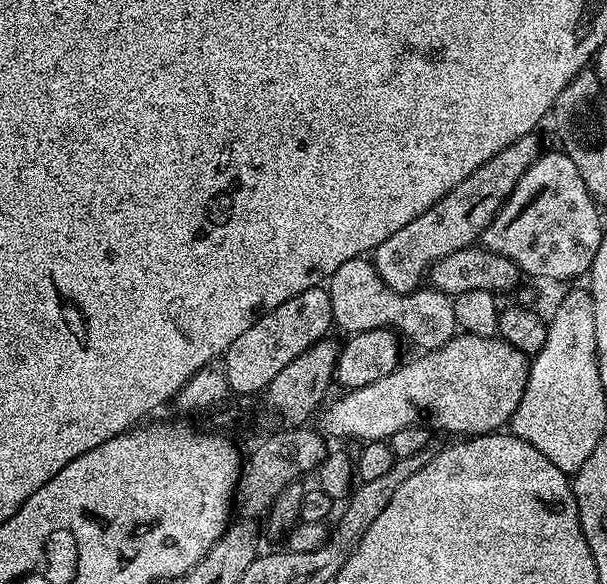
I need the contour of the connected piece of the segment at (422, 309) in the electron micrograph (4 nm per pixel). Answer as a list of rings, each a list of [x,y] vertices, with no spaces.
[[[360,257],[344,261],[344,264],[340,265],[340,268],[336,269],[336,272],[327,279],[326,288],[332,304],[333,324],[346,331],[345,334],[358,334],[376,328],[395,329],[403,338],[408,337],[416,346],[420,347],[419,350],[427,351],[446,344],[458,333],[458,322],[455,319],[451,296],[437,291],[433,287],[421,287],[408,294],[398,294],[380,280],[380,275],[369,258]]]

